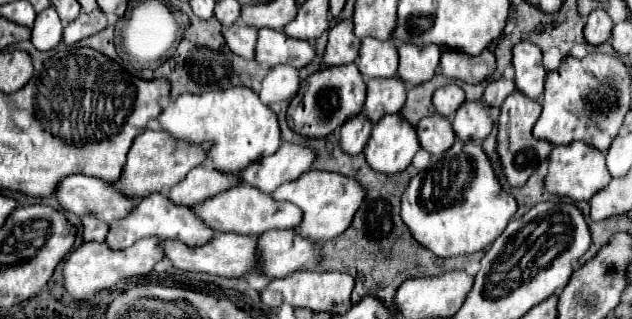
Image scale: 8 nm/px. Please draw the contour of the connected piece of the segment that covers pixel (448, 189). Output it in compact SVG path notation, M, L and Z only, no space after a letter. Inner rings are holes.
M456 141L446 153L432 159L430 165L414 175L408 183L408 187L402 193L402 221L410 229L410 235L428 251L432 251L438 257L456 257L456 255L468 255L482 251L486 245L490 245L516 213L516 199L510 193L504 193L488 157L484 155L480 143L462 143Z

